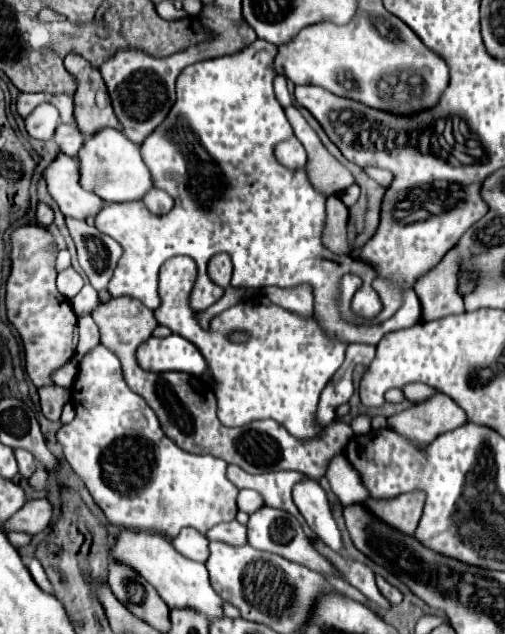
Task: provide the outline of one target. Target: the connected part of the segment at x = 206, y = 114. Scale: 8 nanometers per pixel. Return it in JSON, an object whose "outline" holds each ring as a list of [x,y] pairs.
{"outline":[[[256,39],[256,43],[244,47],[234,55],[198,61],[194,65],[188,65],[178,75],[176,103],[172,105],[166,119],[140,145],[140,155],[146,167],[150,167],[154,187],[166,191],[176,203],[172,211],[166,215],[150,215],[150,211],[142,201],[108,203],[96,215],[98,231],[116,239],[124,249],[124,255],[118,261],[108,291],[112,297],[122,297],[122,295],[134,297],[154,311],[160,307],[160,297],[158,297],[160,267],[164,265],[164,261],[168,261],[174,255],[188,255],[196,261],[198,267],[198,279],[190,293],[190,307],[194,311],[204,311],[224,295],[224,289],[218,287],[214,281],[210,281],[206,265],[210,257],[214,257],[216,253],[228,253],[234,263],[234,273],[230,283],[232,287],[262,289],[270,285],[296,287],[300,283],[308,283],[314,289],[314,313],[318,315],[324,331],[330,337],[338,337],[348,343],[378,345],[378,341],[386,333],[412,327],[420,321],[418,297],[414,291],[408,291],[404,297],[404,305],[400,307],[400,313],[396,313],[384,323],[378,323],[374,331],[352,331],[352,323],[340,317],[338,311],[340,277],[352,271],[362,279],[374,279],[376,273],[368,265],[352,259],[350,255],[334,255],[322,245],[326,199],[318,195],[318,191],[314,191],[314,187],[306,179],[304,169],[290,171],[274,159],[274,145],[294,135],[282,105],[274,97],[272,89],[272,81],[276,77],[274,55],[276,55],[276,45]]]}

